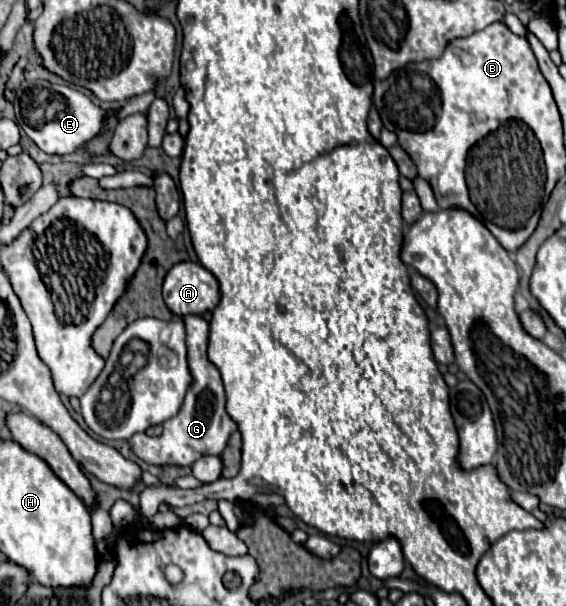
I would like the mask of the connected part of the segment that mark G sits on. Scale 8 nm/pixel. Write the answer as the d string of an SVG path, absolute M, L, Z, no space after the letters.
M187 315L183 317L183 321L187 329L187 361L193 375L193 383L185 395L183 409L163 423L163 433L159 437L149 437L141 433L131 437L131 449L135 451L135 455L155 465L189 467L195 459L203 455L219 455L225 449L229 435L237 429L235 421L225 411L225 391L221 375L217 367L207 359L209 323L199 315Z

